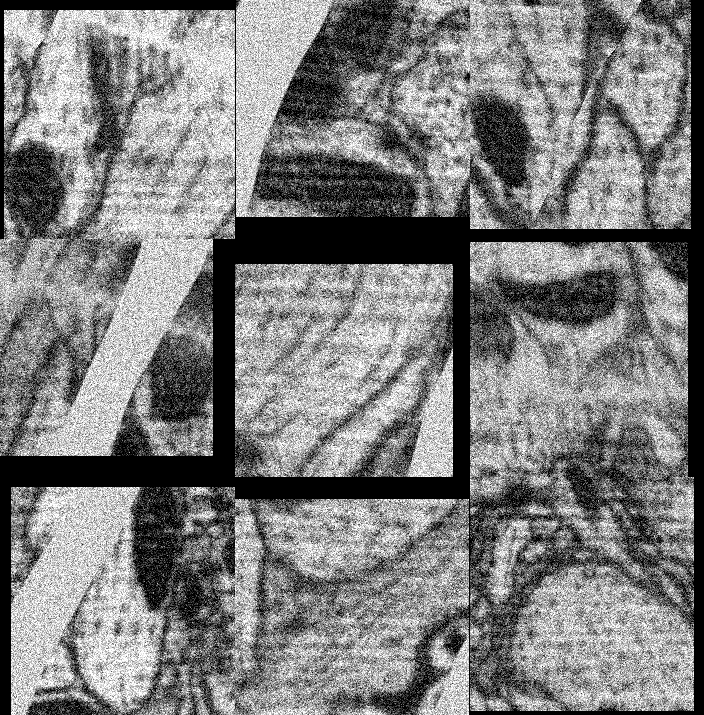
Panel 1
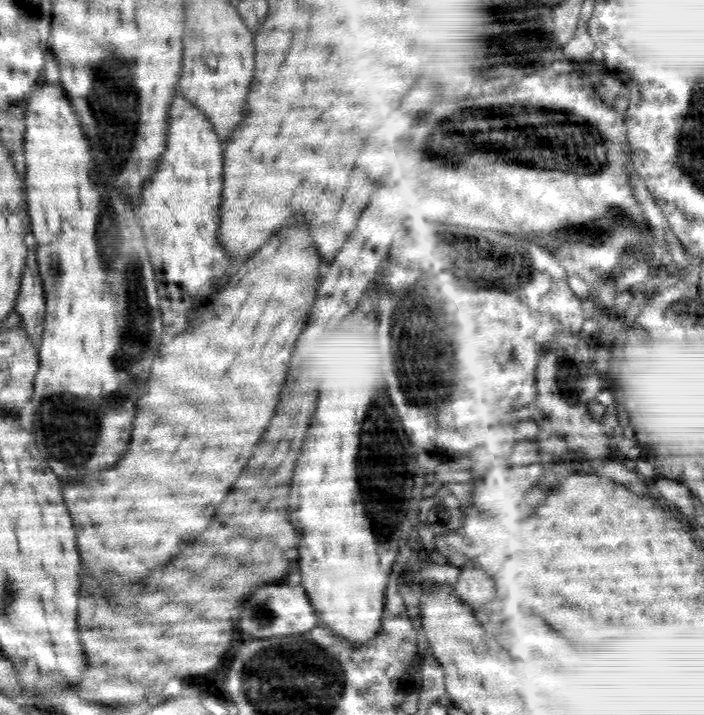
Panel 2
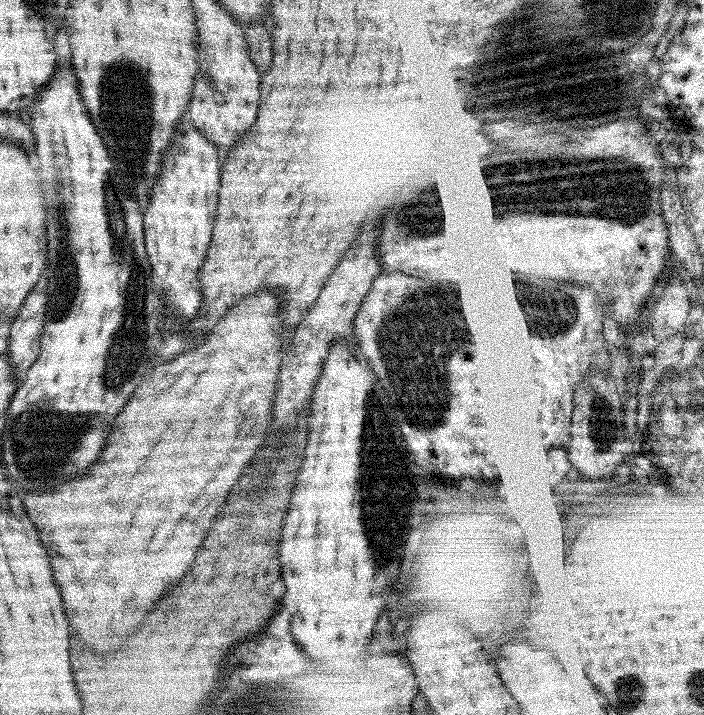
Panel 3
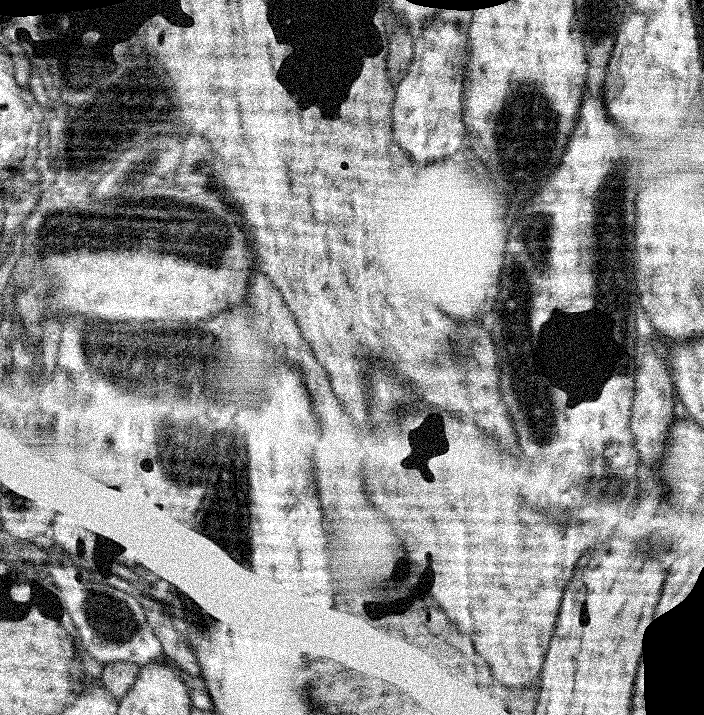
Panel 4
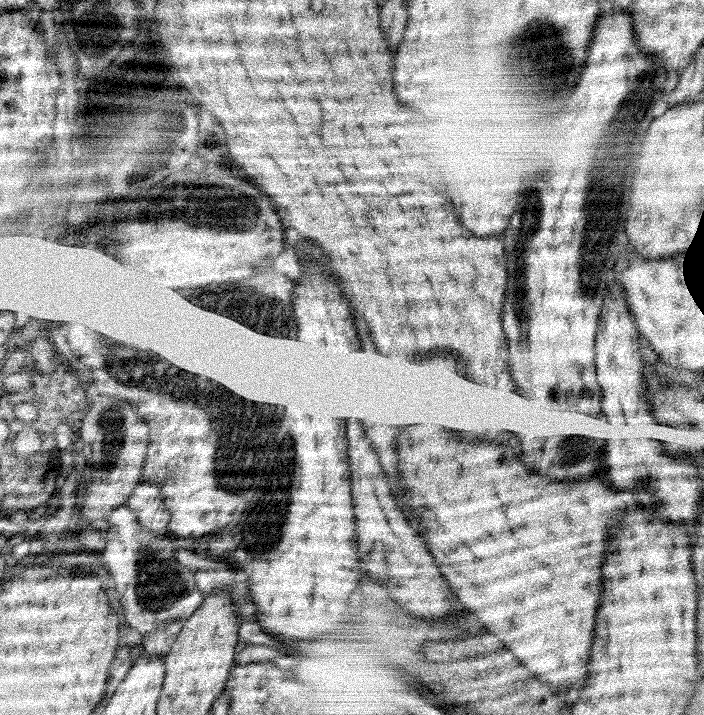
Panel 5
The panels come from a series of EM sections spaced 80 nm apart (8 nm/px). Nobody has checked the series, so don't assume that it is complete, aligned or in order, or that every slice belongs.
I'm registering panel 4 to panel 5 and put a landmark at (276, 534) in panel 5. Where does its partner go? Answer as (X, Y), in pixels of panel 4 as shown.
(237, 545)

